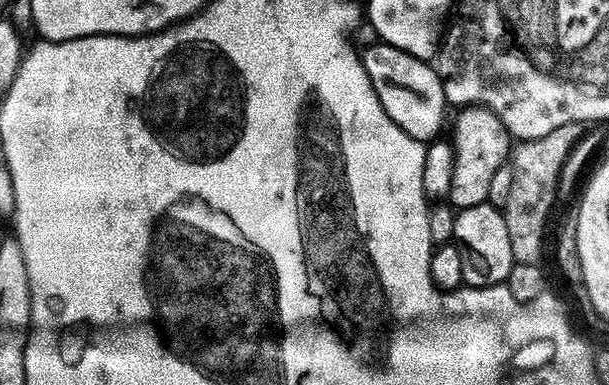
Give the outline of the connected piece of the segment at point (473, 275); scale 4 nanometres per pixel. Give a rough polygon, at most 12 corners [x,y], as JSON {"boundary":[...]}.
{"boundary":[[459,209],[452,240],[469,289],[507,281],[514,261],[501,209]]}

